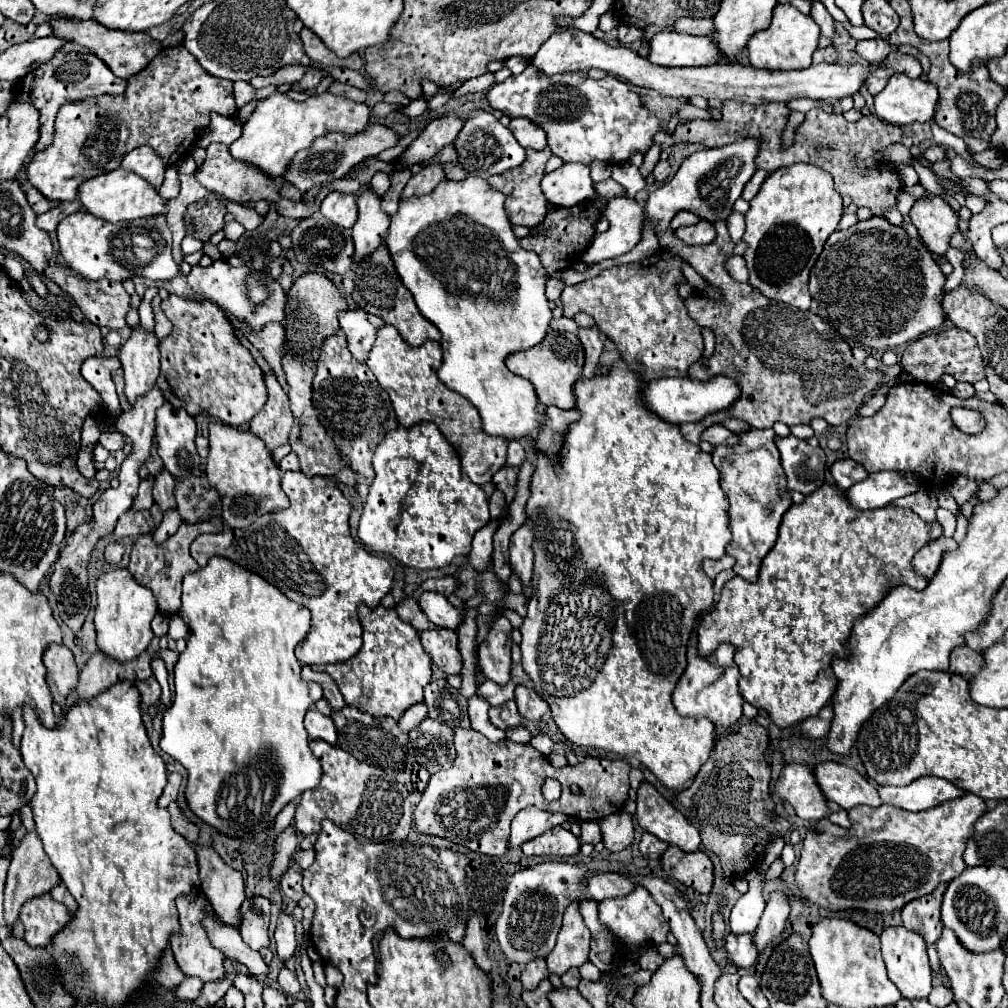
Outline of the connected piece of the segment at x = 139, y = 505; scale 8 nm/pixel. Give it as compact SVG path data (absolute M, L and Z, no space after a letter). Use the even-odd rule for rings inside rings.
M148 475L146 479L140 479L140 489L138 489L138 495L136 495L134 505L132 505L134 509L150 509L154 505L154 501L152 501L154 481L156 481L154 475Z

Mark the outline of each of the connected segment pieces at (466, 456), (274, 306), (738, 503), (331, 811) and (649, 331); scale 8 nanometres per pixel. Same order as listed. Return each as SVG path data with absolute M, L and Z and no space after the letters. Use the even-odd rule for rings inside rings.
M384 325L382 329L378 329L378 337L370 349L366 363L370 365L378 383L388 391L398 423L412 427L420 421L434 421L448 437L448 441L456 447L462 461L462 473L466 473L472 483L484 485L492 481L492 475L498 469L504 467L508 441L504 437L484 435L482 419L476 407L462 395L446 389L436 377L436 367L442 363L442 349L436 341L426 341L422 347L412 349L402 341L396 327Z
M218 259L216 263L212 263L210 267L200 267L200 265L194 265L192 271L188 275L176 275L174 279L168 279L168 281L150 281L146 277L132 277L134 285L136 285L136 293L144 295L144 291L150 287L150 285L156 285L156 287L164 287L168 293L176 293L184 299L208 299L208 301L214 301L222 307L222 311L228 315L236 315L240 319L244 319L254 331L260 331L268 321L282 321L284 319L284 305L286 305L286 295L280 287L280 283L276 281L268 281L268 289L272 293L272 297L268 297L268 301L260 307L254 307L246 293L244 293L244 275L248 275L248 269L246 267L234 267L230 263L226 263L224 259Z
M752 429L738 435L740 445L716 447L712 453L714 465L720 471L720 485L730 501L732 541L726 553L736 559L732 571L746 581L756 581L764 555L774 547L782 515L792 505L788 497L786 477L780 469L780 455L774 445L774 429Z
M310 741L312 753L320 759L322 781L318 787L304 791L296 809L294 827L302 835L320 833L320 821L330 819L340 829L352 833L360 843L386 843L404 841L412 827L412 803L404 783L396 779L394 769L380 769L358 761L350 753L322 741Z
M658 251L656 255L652 255L640 263L610 267L610 269L602 271L600 275L596 275L588 281L582 281L580 285L574 285L574 287L566 285L562 291L562 297L560 297L564 317L572 319L580 311L592 315L596 325L600 327L600 331L616 343L622 359L628 361L628 365L644 367L644 381L654 381L654 379L662 379L662 377L684 377L687 375L690 362L701 358L704 343L702 343L700 327L688 317L684 299L676 293L678 283L684 281L682 271L680 271L682 263L684 261L680 257L676 257L672 253ZM685 357L690 357L688 365L686 365Z

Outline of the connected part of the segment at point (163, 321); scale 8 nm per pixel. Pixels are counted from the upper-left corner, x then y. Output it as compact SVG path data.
M156 295L151 302L156 322L154 332L160 341L172 332L172 323L164 315L160 306L161 302L162 299L159 297L159 295Z

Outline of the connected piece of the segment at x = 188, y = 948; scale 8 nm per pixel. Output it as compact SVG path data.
M198 887L198 889L192 889L190 893L186 895L180 895L176 899L176 909L178 909L178 923L180 923L180 931L172 933L170 935L170 949L176 957L176 963L180 967L180 971L188 977L200 977L204 983L208 981L218 981L224 977L224 953L218 951L216 947L212 947L208 935L206 935L206 929L202 925L204 917L208 913L212 913L212 907L210 907L210 901L208 897L204 895L204 891Z

